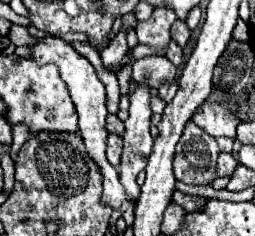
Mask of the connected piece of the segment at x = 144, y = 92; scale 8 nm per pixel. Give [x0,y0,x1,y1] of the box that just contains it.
[120,82,152,198]

